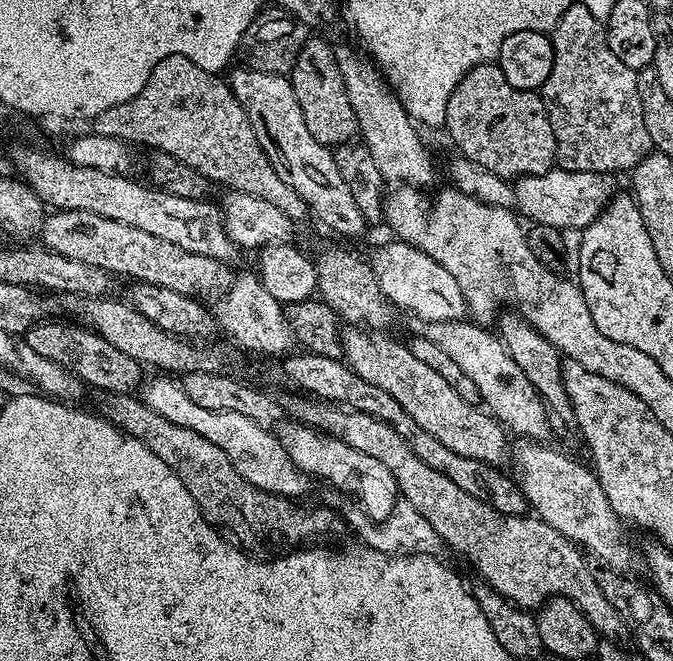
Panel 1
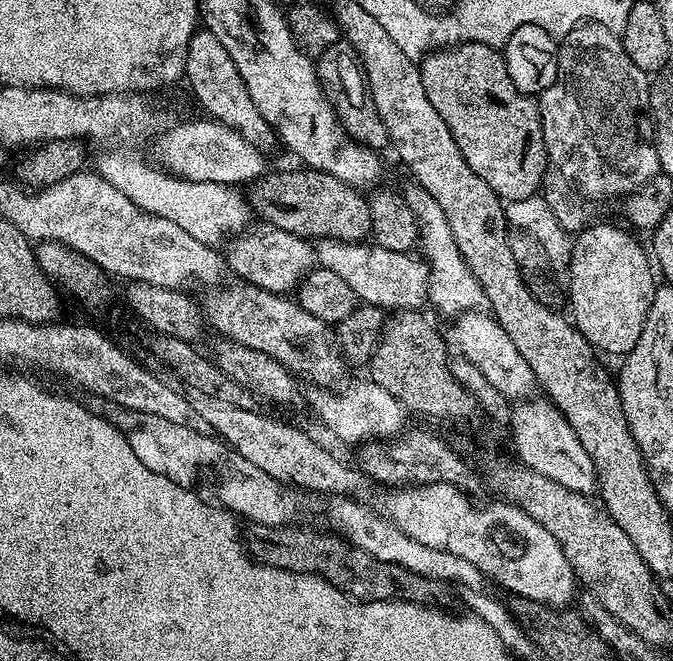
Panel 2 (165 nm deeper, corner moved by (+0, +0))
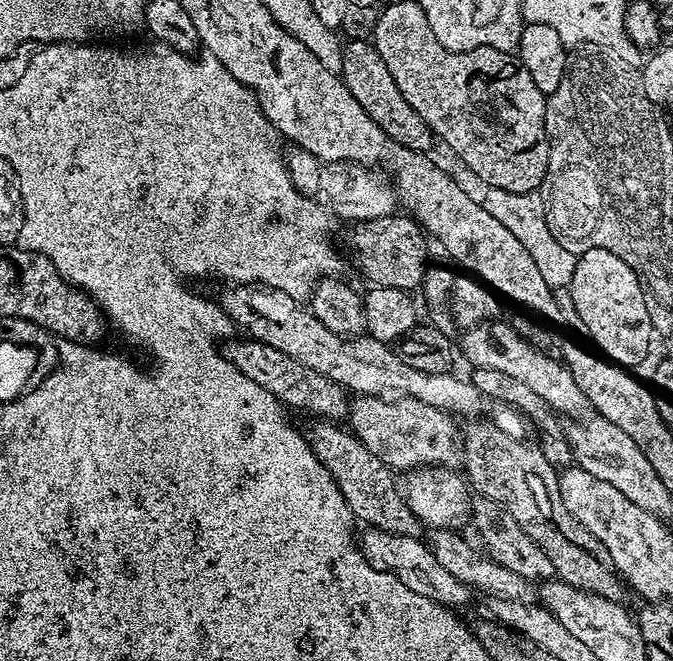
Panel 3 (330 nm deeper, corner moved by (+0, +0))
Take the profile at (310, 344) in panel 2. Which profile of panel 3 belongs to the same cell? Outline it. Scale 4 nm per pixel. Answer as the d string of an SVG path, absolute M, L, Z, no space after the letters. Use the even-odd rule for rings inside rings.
M360 394L353 400L347 405L347 427L353 436L363 442L366 450L370 450L370 454L379 458L387 468L405 474L416 468L452 466L457 463L458 432L456 436L453 417L449 413L403 394L395 398Z

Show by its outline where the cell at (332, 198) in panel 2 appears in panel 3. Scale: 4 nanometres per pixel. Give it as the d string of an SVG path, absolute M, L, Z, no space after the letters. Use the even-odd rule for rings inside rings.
M393 214L361 220L349 228L352 228L348 232L348 252L352 255L352 264L369 280L369 285L405 290L419 289L423 285L424 271L430 266L429 241L424 229L411 216Z

